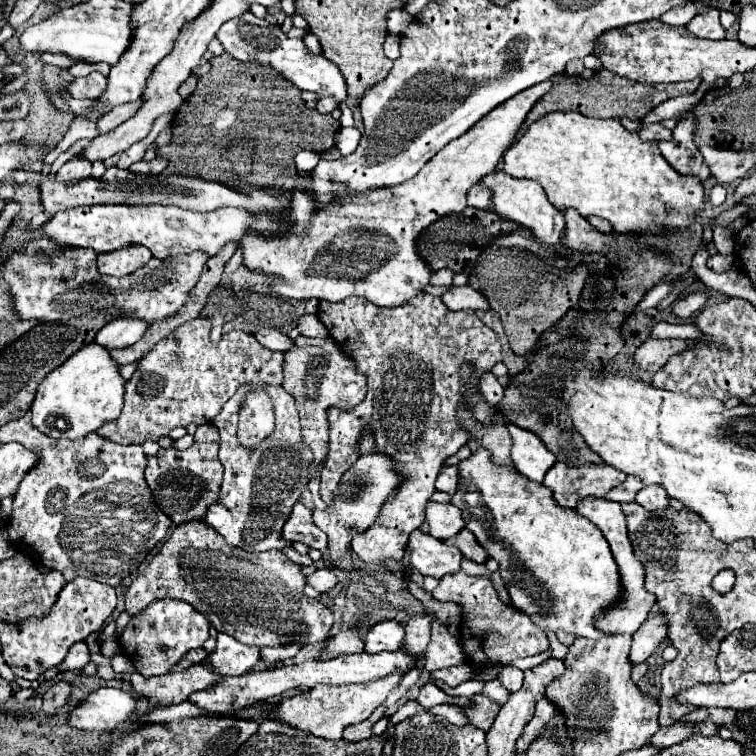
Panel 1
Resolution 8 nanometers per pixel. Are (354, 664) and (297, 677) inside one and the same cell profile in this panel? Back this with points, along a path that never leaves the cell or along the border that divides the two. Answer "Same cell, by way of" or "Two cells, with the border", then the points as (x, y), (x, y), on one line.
Same cell, by way of (325, 673)

